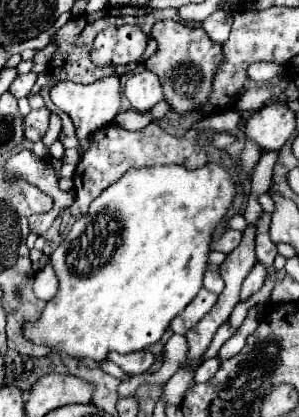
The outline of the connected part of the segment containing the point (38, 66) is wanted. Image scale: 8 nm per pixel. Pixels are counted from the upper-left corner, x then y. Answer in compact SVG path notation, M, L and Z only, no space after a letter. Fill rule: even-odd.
M47 45L45 49L41 49L41 51L35 53L35 57L33 57L33 69L31 69L35 75L47 71L47 65L49 65L49 59L51 59L53 51L55 51L55 45Z

